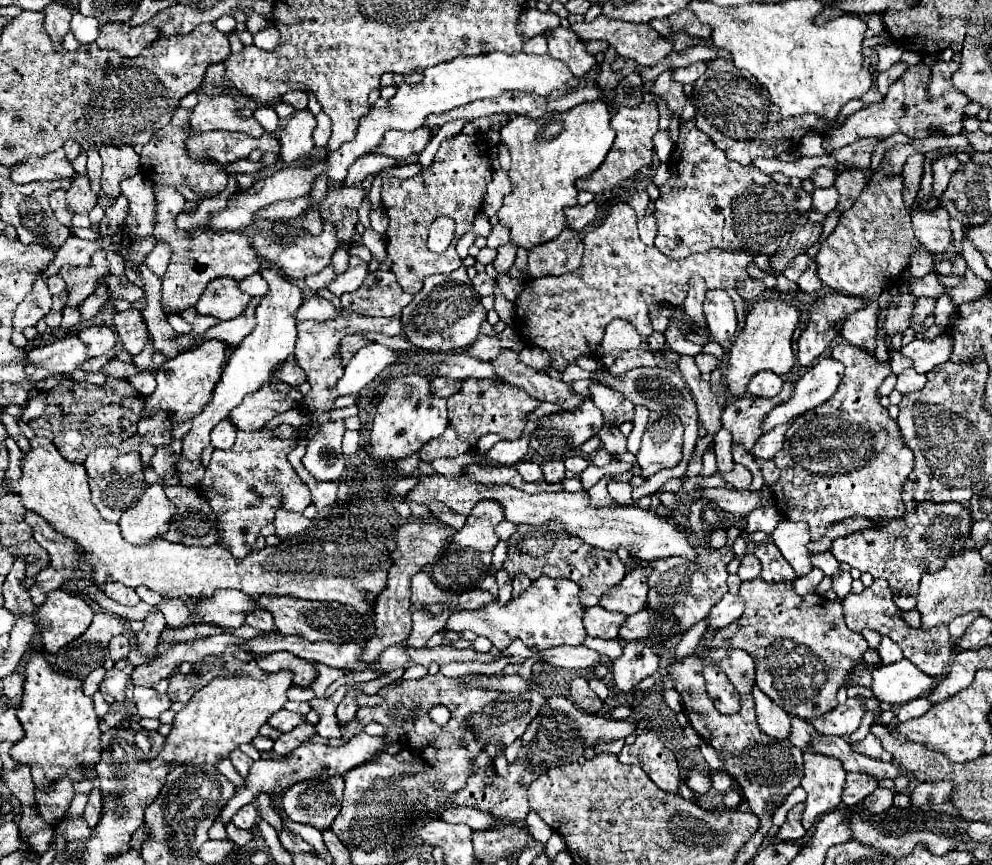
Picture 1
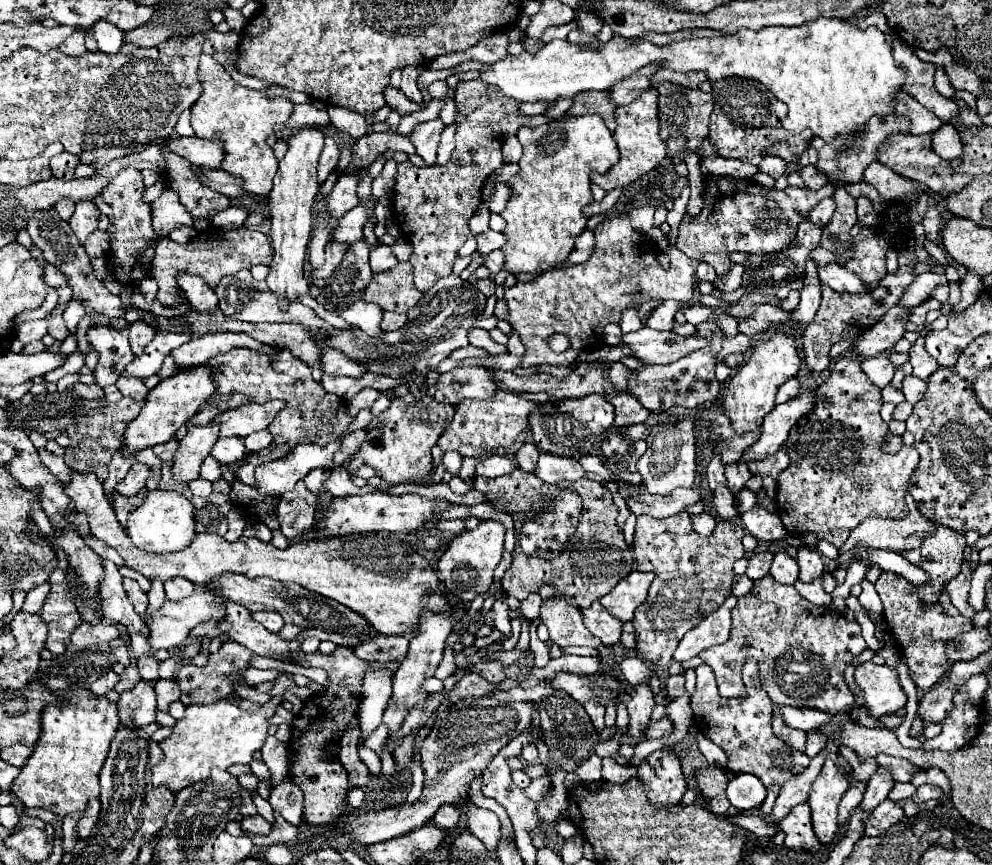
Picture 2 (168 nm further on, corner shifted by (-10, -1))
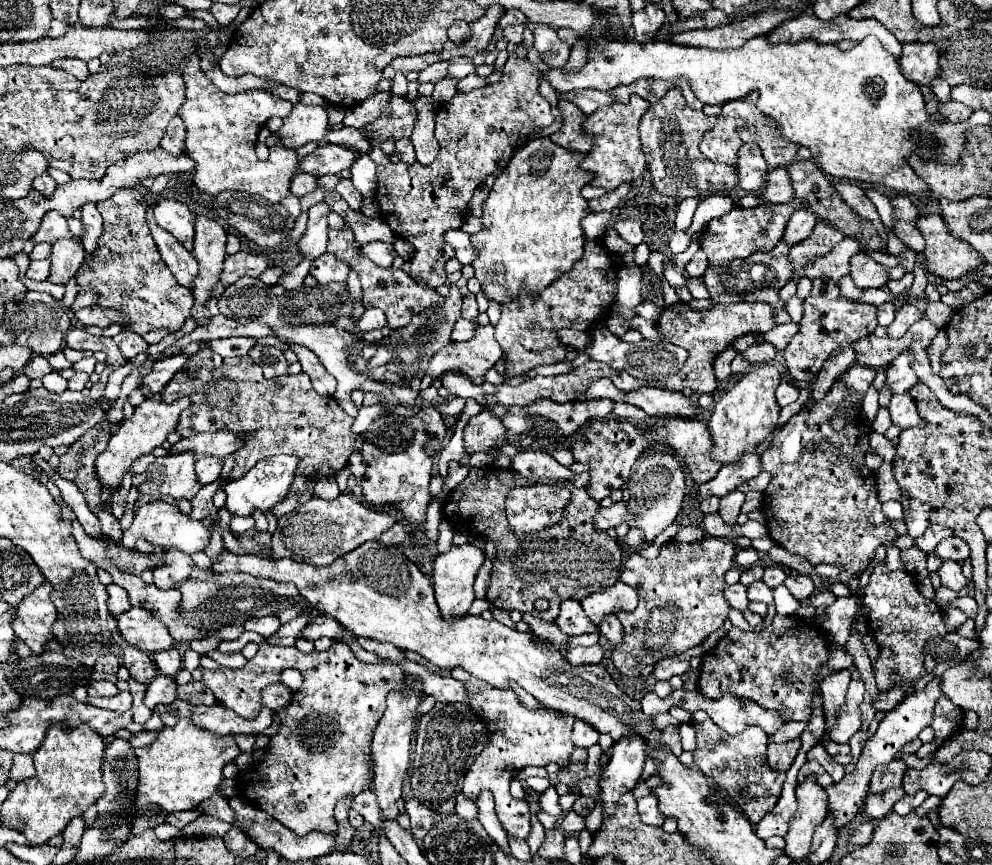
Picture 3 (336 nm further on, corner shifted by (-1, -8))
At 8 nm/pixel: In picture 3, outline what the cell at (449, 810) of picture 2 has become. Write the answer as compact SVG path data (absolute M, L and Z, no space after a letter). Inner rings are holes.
M414 797L404 799L404 811L406 811L406 815L412 821L412 835L416 839L422 839L428 833L428 829L436 823L436 817L438 817L432 809L426 809Z

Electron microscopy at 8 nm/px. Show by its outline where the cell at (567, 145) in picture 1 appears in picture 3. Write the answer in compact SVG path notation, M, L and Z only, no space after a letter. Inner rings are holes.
M534 137L524 147L520 147L508 167L496 177L488 199L484 201L482 231L472 235L472 245L478 251L476 261L472 263L476 279L482 285L482 293L500 305L514 301L524 289L530 297L556 281L564 271L570 271L576 261L582 259L586 235L580 221L590 213L586 199L582 197L582 187L592 181L592 173L580 171L580 161L586 155L566 151L554 145L548 137Z

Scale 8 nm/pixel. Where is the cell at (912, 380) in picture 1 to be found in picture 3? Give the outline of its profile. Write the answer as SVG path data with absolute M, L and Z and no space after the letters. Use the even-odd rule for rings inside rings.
M902 393L902 395L894 395L890 399L890 417L892 417L892 423L900 429L910 429L914 425L918 425L920 417L916 413L916 405L912 401L912 397L908 393Z

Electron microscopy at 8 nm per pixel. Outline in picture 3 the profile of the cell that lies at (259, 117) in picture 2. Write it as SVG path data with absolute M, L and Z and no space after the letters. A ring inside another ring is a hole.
M196 53L190 55L184 67L184 81L186 101L180 107L178 115L186 127L184 153L196 161L196 167L192 171L194 185L208 195L218 195L220 191L234 189L258 193L270 203L278 203L280 197L286 197L290 179L298 167L298 155L294 151L274 151L270 153L268 161L258 161L254 145L260 127L264 127L264 121L274 115L286 117L292 111L292 103L266 91L244 91L238 95L220 93L214 83L200 71L200 57Z

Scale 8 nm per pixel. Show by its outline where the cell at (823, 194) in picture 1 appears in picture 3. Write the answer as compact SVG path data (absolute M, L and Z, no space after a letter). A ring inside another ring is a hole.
M800 207L800 209L796 209L796 211L792 213L792 217L788 219L788 225L786 225L786 229L784 229L784 237L782 237L782 239L784 239L788 245L796 245L798 241L804 241L804 239L812 233L814 225L816 225L816 217L812 215L812 211Z

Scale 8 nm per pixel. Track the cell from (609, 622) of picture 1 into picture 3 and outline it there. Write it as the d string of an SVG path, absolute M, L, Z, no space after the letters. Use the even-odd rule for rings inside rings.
M568 599L568 601L562 601L560 605L560 613L556 617L556 625L570 637L574 635L582 635L582 633L592 633L592 631L598 631L596 625L592 625L582 609L582 605L574 599Z

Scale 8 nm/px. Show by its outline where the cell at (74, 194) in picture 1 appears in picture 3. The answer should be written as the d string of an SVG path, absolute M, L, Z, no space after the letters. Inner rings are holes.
M60 239L52 245L52 255L50 255L50 275L46 281L56 283L56 285L66 285L80 263L84 261L84 249L80 239Z

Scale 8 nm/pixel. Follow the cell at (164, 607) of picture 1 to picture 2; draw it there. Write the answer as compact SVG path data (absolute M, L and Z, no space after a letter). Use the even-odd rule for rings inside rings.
M173 578L173 580L165 582L167 600L171 600L171 602L179 602L181 598L193 594L193 590L195 590L195 584L187 582L185 578Z

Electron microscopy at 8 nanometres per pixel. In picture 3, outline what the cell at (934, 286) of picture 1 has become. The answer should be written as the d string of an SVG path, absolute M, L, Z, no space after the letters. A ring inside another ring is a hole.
M884 303L884 305L880 305L880 307L878 307L878 313L876 313L878 325L888 327L888 325L894 321L894 315L896 315L896 305L892 305L892 303Z

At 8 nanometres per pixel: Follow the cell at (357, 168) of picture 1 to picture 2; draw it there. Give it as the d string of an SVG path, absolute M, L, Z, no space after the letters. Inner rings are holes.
M349 172L343 174L331 194L327 196L327 210L333 218L341 218L351 208L357 206L357 186L363 180L361 172Z

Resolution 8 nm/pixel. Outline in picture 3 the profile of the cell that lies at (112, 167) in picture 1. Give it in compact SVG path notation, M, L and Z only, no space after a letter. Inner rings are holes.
M120 189L110 199L100 201L96 207L104 219L104 233L98 239L90 261L84 261L76 273L76 283L80 289L78 293L96 293L96 305L102 309L120 311L126 317L126 325L138 335L156 329L178 331L190 317L194 295L192 289L180 287L168 265L164 265L148 231L148 203L136 189Z

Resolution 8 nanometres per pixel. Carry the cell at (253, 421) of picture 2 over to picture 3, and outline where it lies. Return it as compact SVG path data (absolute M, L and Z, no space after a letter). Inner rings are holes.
M228 429L216 431L216 433L200 433L188 439L180 439L176 445L172 445L170 453L186 453L192 451L196 459L206 457L206 455L216 455L216 457L226 457L244 445L242 435L236 435Z

